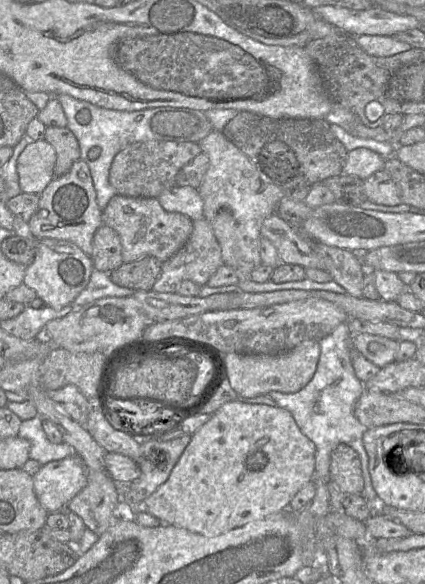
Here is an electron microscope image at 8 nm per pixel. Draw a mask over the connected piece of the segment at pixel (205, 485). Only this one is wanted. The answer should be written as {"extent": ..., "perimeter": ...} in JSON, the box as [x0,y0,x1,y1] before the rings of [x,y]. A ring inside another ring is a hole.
{"extent":[134,401,315,536],"perimeter":[[[241,401],[227,402],[211,415],[210,419],[191,436],[189,444],[173,467],[168,479],[148,496],[142,502],[141,506],[134,506],[134,508],[136,508],[136,511],[145,511],[151,514],[159,519],[161,524],[173,525],[205,536],[220,535],[288,509],[291,500],[297,492],[307,483],[314,480],[315,451],[315,444],[301,432],[288,410],[278,406],[264,404],[249,404]]]}

